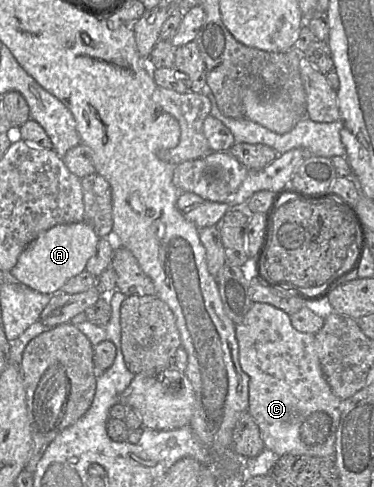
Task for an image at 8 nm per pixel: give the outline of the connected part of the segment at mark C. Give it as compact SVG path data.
M254 302L241 323L235 325L239 362L249 376L248 411L259 426L266 448L280 456L305 454L333 457L336 433L341 416L341 399L329 386L319 361L315 334L296 330L285 311L267 303Z

